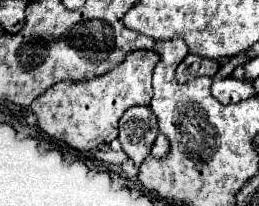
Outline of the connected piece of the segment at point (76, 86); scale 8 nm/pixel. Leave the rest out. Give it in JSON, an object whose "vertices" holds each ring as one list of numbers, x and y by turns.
{"vertices":[[133,51,117,69,101,77,55,83,31,103,31,111,37,115,37,125,53,139,65,141,69,147,79,151,95,149,101,143,111,143,117,139,117,123,129,107,151,105,151,73,157,61,159,57,155,51]]}

